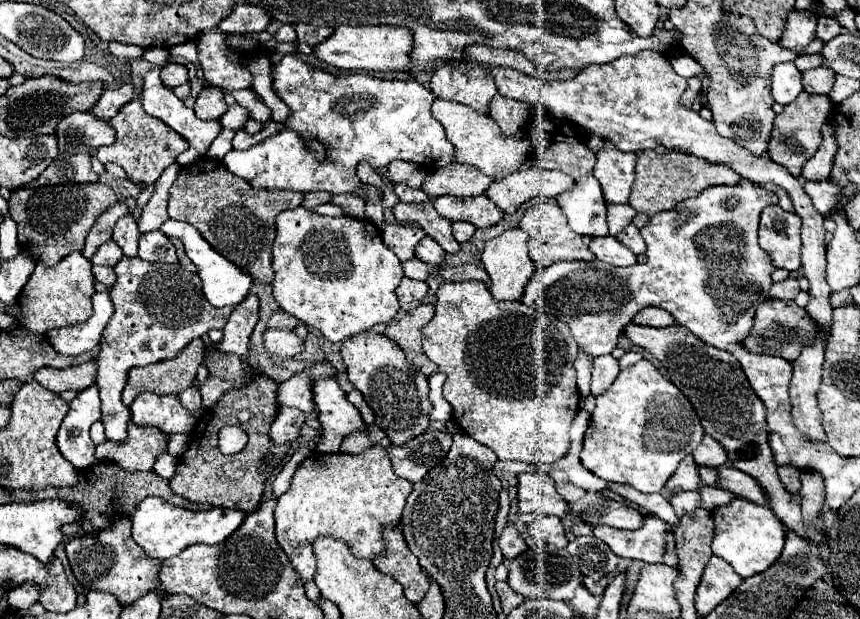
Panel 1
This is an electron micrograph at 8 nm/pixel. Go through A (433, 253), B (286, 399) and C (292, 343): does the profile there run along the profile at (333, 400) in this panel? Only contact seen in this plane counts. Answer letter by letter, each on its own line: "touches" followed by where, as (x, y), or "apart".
A: apart
B: touches (311, 387)
C: apart

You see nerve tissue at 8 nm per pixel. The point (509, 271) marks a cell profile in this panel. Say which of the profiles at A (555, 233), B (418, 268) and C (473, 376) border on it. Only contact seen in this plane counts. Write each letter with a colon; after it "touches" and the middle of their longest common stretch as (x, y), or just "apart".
A: touches (523, 230)
B: apart
C: touches (500, 300)

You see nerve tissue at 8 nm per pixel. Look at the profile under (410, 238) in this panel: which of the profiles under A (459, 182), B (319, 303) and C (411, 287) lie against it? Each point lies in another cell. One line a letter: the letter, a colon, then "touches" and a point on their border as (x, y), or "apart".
A: apart
B: touches (388, 247)
C: apart

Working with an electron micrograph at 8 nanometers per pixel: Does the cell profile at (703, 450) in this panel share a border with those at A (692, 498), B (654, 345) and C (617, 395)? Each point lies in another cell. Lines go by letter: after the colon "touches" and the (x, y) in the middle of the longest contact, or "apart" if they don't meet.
A: apart
B: touches (719, 443)
C: touches (699, 444)

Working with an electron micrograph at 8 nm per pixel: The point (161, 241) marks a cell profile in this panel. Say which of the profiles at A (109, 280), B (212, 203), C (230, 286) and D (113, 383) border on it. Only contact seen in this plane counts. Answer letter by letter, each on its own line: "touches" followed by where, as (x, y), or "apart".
A: apart
B: apart
C: touches (163, 233)
D: touches (155, 261)

